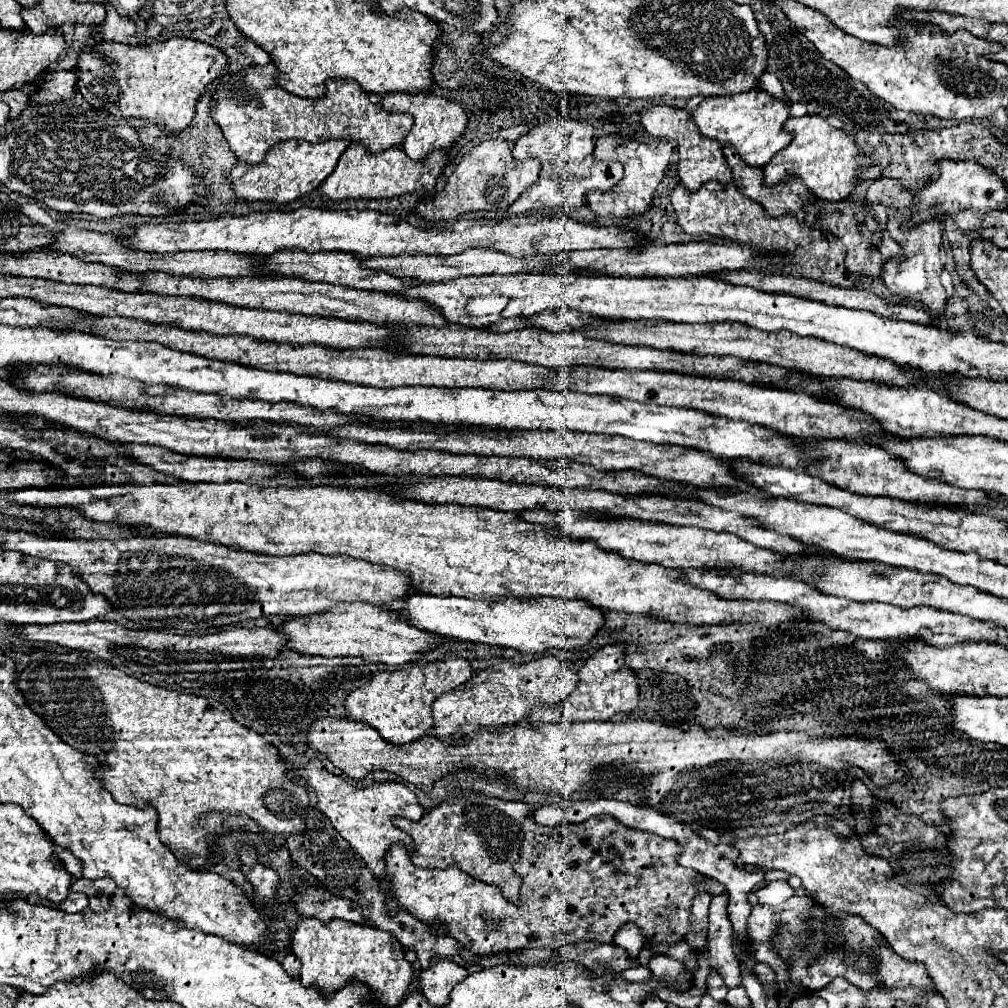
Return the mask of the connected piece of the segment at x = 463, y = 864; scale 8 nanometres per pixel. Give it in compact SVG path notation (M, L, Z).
M460 789L460 795L458 791L446 795L446 799L430 809L420 821L394 817L394 825L412 837L414 851L410 859L414 865L448 867L456 861L464 873L490 885L498 885L506 899L518 901L522 881L514 873L512 865L518 859L520 843L524 837L522 821L530 811L532 807L522 801L504 801L472 789Z

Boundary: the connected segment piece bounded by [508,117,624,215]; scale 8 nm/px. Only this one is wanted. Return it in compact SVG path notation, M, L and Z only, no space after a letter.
M558 117L522 135L512 151L514 161L526 161L534 157L542 163L542 169L540 169L540 179L508 207L508 213L524 215L554 207L578 209L584 205L586 193L590 191L608 193L608 189L614 189L614 185L624 177L622 165L616 161L594 161L592 151L594 151L594 133L592 133L592 125L586 121Z

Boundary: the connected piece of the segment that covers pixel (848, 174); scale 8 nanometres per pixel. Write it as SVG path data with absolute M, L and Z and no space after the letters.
M806 115L798 119L788 119L782 127L784 131L794 135L790 145L776 153L768 161L768 165L762 167L766 187L776 187L780 183L788 183L790 179L794 179L802 181L814 193L814 197L822 201L842 201L848 199L848 195L854 189L854 181L858 177L856 169L860 165L872 165L872 161L868 161L858 151L854 139L846 135L842 129L832 127L824 117Z

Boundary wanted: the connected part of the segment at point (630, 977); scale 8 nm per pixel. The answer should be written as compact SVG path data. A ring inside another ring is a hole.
M638 967L638 969L626 969L620 973L622 979L630 981L630 983L650 983L652 981L652 973L646 967Z

